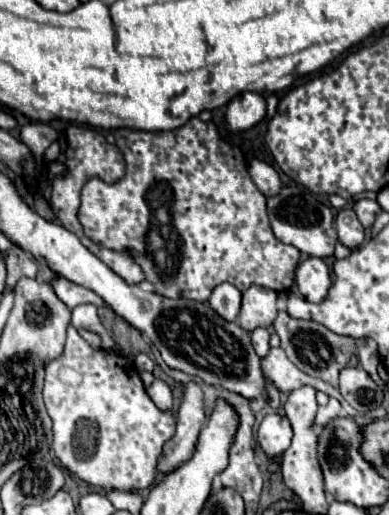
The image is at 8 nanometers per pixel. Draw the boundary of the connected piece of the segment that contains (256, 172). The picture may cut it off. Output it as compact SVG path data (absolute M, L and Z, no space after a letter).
M251 159L249 161L249 175L251 175L253 183L257 185L257 189L265 197L271 197L271 195L277 195L279 193L279 189L281 189L279 173L271 165L267 165L265 161Z

